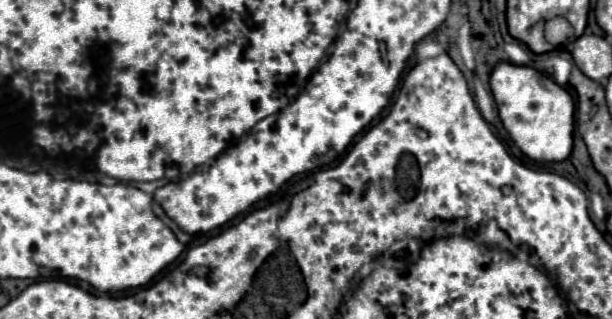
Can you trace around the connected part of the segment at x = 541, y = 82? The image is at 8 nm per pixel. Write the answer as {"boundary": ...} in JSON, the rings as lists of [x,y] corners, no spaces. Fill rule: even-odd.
{"boundary":[[[498,62],[490,72],[490,88],[504,128],[528,158],[542,162],[560,162],[570,156],[574,132],[574,102],[562,86],[530,66]]]}

